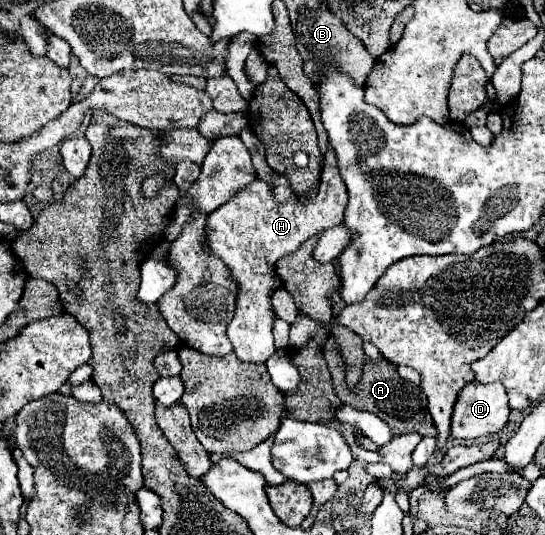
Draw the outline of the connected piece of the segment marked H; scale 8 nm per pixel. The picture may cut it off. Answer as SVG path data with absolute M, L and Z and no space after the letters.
M328 148L324 154L324 174L320 182L320 192L310 202L290 200L290 204L278 204L270 192L270 184L254 180L238 196L216 208L208 216L208 246L222 258L238 280L240 292L236 300L236 314L228 326L228 338L234 346L234 354L242 362L266 362L274 352L272 320L274 310L270 302L270 292L274 290L274 264L286 254L296 250L310 236L328 230L342 222L348 204L346 184L340 178L336 166L336 152Z

